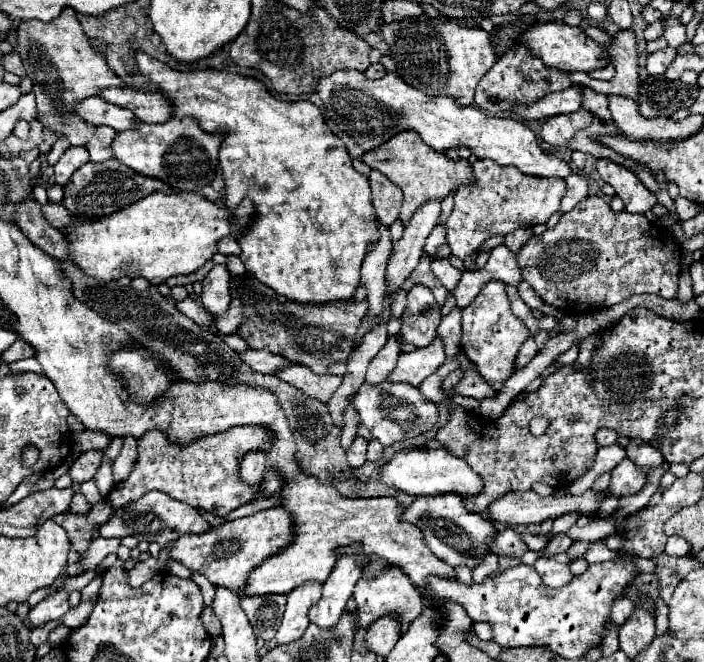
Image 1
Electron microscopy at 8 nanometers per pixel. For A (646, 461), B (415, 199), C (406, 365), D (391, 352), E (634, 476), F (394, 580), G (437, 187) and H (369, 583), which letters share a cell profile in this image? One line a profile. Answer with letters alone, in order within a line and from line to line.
A
B G
C
D
E
F H

